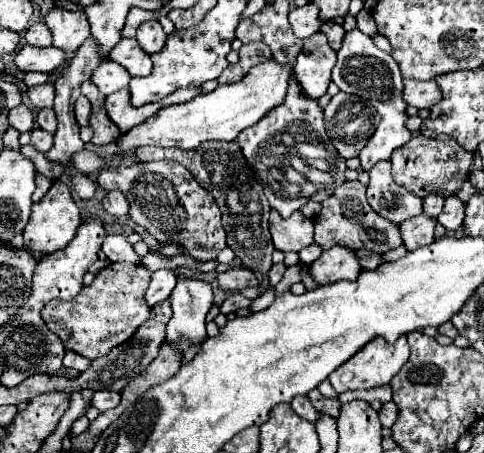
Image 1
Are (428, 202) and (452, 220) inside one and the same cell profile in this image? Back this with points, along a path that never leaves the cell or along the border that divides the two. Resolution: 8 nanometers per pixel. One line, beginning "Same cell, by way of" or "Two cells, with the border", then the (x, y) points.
Two cells, with the border (437, 218), (439, 216), (439, 213), (441, 213), (441, 211), (443, 210), (446, 196)

